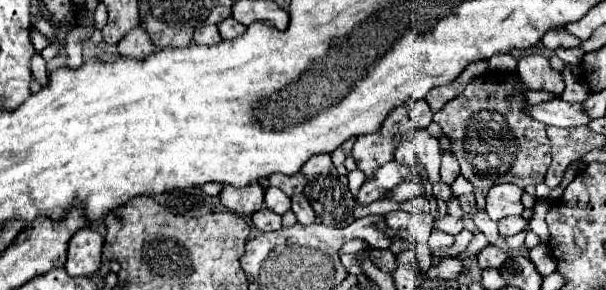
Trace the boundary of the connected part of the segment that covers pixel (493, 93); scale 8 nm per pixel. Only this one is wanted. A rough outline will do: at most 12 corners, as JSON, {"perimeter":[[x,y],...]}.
{"perimeter":[[512,74],[474,78],[434,122],[476,190],[544,182],[546,126]]}

